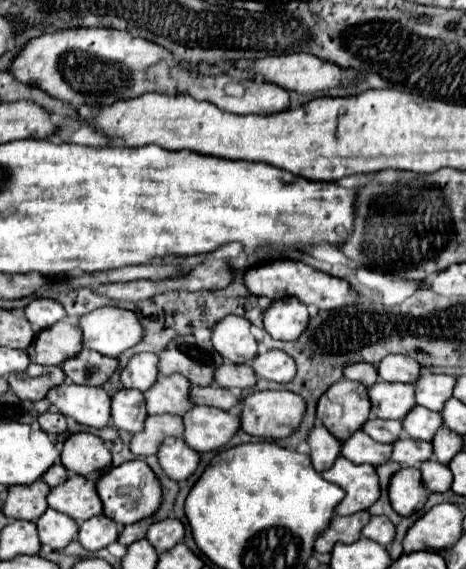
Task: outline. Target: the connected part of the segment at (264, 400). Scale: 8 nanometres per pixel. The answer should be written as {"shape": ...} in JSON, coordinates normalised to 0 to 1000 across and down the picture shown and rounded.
{"shape":[[[536,689],[519,703],[515,752],[554,770],[614,770],[652,728],[652,703],[627,689]]]}

